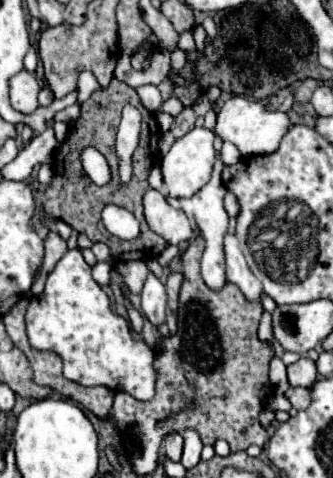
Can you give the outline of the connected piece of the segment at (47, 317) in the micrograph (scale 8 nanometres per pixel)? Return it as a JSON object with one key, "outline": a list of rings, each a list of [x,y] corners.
{"outline":[[[80,248],[68,250],[58,260],[48,274],[44,292],[36,300],[38,304],[28,306],[26,312],[30,346],[60,354],[68,380],[82,386],[106,386],[114,392],[128,392],[142,402],[152,400],[156,382],[156,370],[152,366],[154,350],[142,338],[134,338],[124,316],[112,312],[110,298],[94,282]]]}

